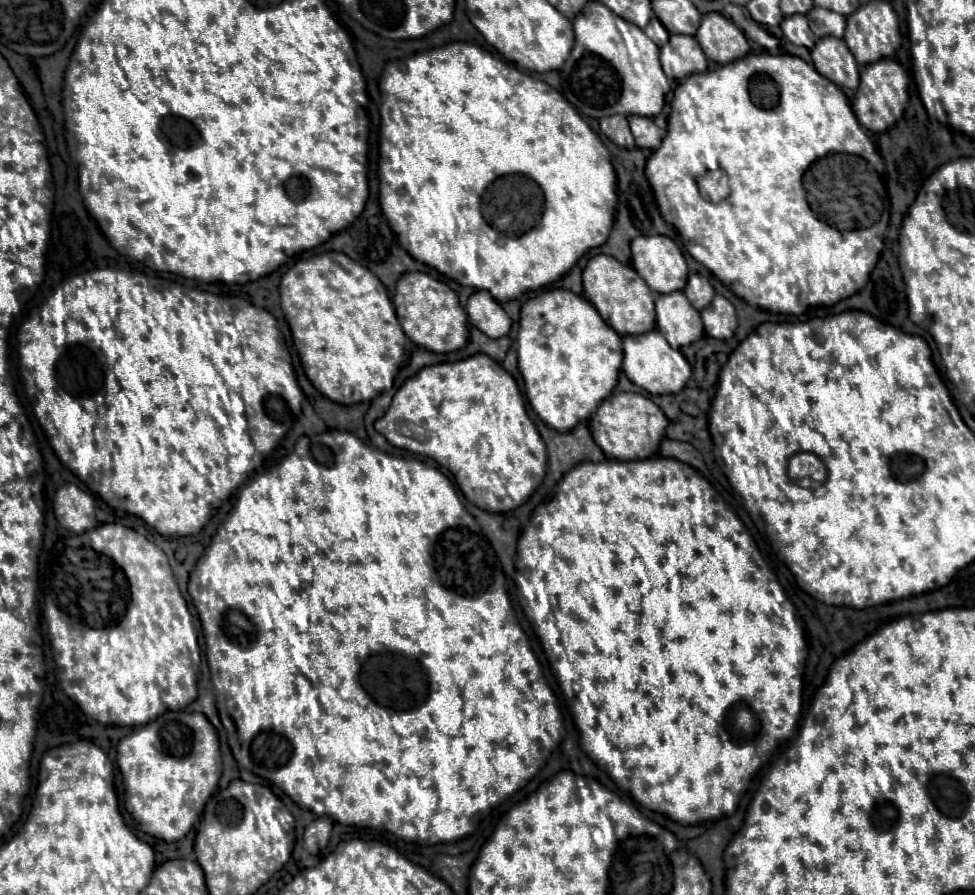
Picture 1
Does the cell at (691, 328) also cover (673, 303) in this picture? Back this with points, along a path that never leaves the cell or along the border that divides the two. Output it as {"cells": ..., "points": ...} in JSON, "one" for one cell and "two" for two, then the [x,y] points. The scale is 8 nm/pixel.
{"cells":"one","points":[[674,317]]}

